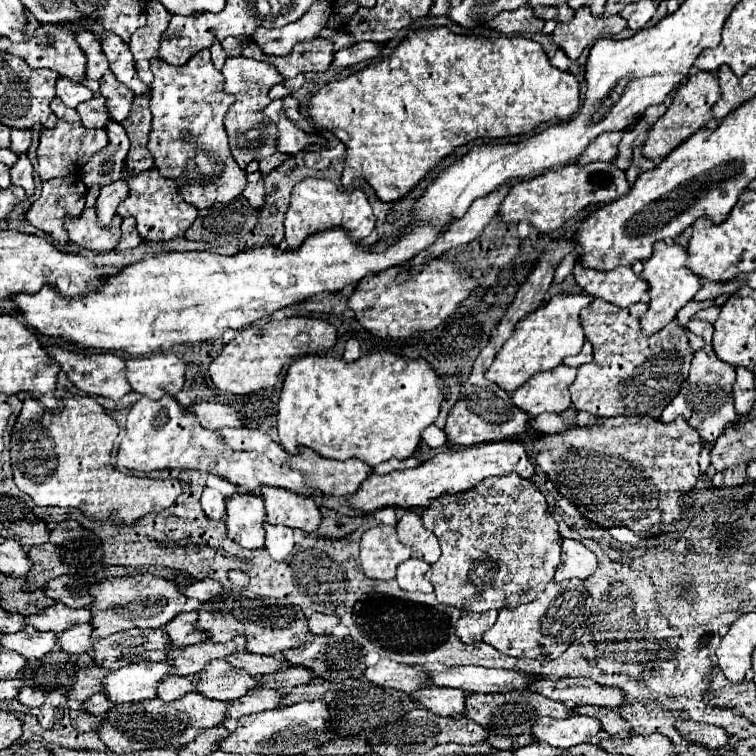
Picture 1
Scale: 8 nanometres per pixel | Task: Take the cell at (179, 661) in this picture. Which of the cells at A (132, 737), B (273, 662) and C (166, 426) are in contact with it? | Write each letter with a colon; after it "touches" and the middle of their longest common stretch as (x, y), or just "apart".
A: apart
B: touches (234, 652)
C: apart

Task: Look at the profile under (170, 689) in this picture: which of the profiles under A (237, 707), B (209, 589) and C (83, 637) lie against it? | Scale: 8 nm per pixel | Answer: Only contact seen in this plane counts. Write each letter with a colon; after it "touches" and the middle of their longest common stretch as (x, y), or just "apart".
A: apart
B: apart
C: apart

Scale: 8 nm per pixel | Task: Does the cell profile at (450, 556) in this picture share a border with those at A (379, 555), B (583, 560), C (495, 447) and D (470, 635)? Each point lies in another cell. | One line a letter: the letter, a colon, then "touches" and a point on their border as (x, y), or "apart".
A: apart
B: touches (556, 566)
C: touches (471, 489)
D: touches (480, 612)

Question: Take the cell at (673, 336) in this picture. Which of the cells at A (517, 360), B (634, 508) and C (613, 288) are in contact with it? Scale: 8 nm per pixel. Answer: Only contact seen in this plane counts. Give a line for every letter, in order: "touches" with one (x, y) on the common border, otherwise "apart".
A: touches (579, 319)
B: touches (631, 415)
C: touches (614, 304)

